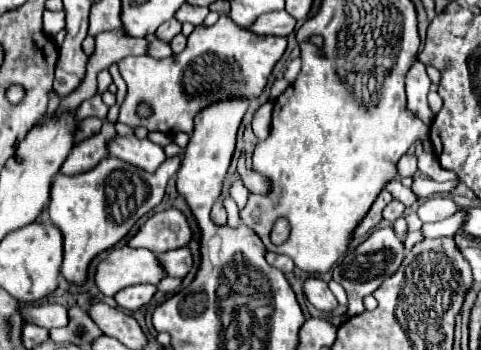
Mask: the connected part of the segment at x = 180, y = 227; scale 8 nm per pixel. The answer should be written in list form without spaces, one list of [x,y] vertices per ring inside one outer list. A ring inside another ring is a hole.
[[[169,208],[165,212],[157,212],[153,214],[141,228],[139,232],[131,238],[129,246],[133,248],[163,248],[157,250],[167,252],[167,250],[175,250],[181,246],[187,246],[193,238],[193,232],[187,224],[187,218],[181,210],[177,208]]]

